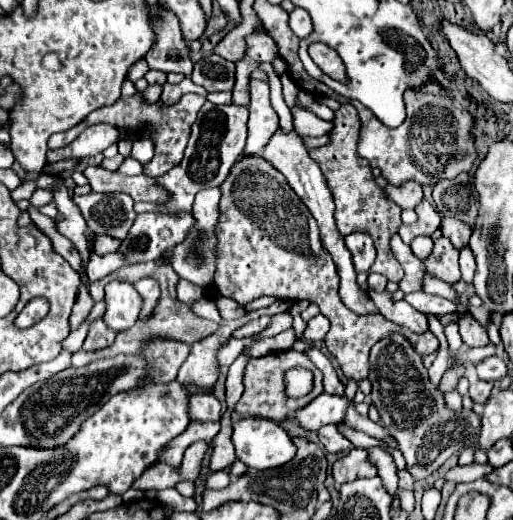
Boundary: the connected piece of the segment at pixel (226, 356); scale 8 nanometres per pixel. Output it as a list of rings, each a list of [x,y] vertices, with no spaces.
[[[231,337],[231,339],[219,349],[219,355],[217,355],[217,357],[219,357],[220,372],[217,385],[211,389],[211,393],[215,393],[221,401],[223,401],[223,393],[225,393],[223,383],[225,383],[229,365],[231,365],[231,363],[235,361],[235,357],[237,357],[239,353],[243,353],[253,341],[255,341],[255,337],[245,337],[245,339],[235,339],[235,337]]]

